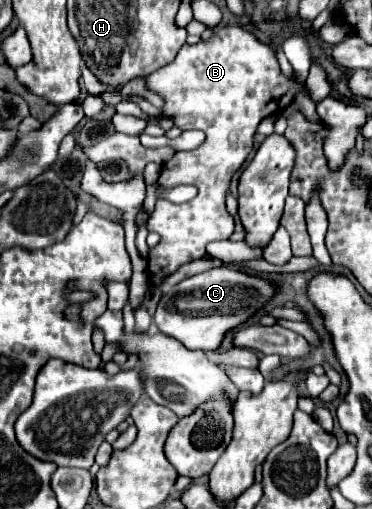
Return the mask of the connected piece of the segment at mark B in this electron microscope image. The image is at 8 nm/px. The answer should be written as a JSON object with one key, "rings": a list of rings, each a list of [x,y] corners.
{"rings":[[[224,27],[208,41],[182,45],[172,63],[146,77],[146,85],[164,99],[162,117],[174,121],[174,127],[182,131],[200,129],[206,133],[206,141],[198,149],[174,153],[160,171],[158,183],[164,189],[176,185],[194,185],[198,189],[198,195],[188,203],[174,205],[170,201],[156,201],[156,209],[146,223],[148,231],[162,237],[160,243],[150,249],[148,261],[150,281],[160,285],[162,279],[180,265],[200,259],[208,243],[232,235],[234,219],[224,203],[230,177],[250,155],[258,123],[284,107],[284,95],[288,107],[300,85],[296,79],[282,75],[270,45],[260,43],[250,31],[240,27]]]}

